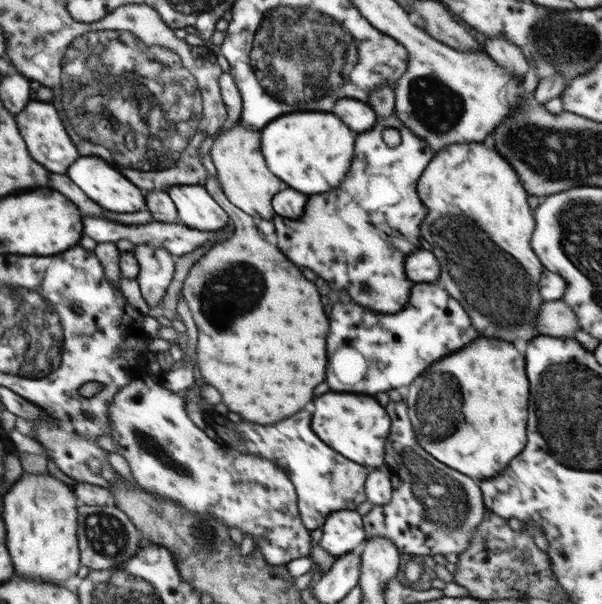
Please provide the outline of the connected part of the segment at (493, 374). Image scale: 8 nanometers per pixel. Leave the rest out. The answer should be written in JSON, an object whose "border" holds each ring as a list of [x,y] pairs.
{"border":[[[478,338],[468,348],[431,364],[408,385],[408,397],[405,401],[408,404],[408,416],[414,426],[416,442],[442,464],[466,476],[483,480],[500,474],[510,464],[510,460],[524,450],[528,398],[530,390],[524,356],[504,340]]]}

